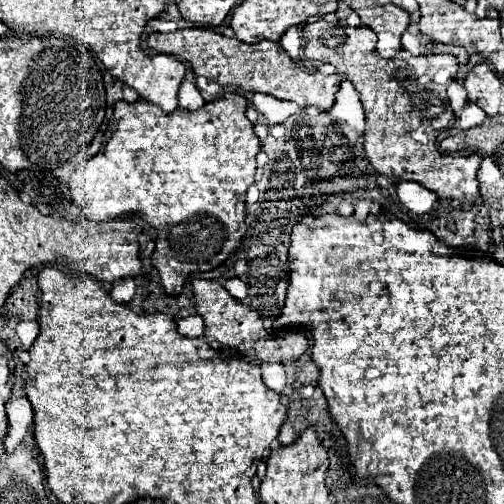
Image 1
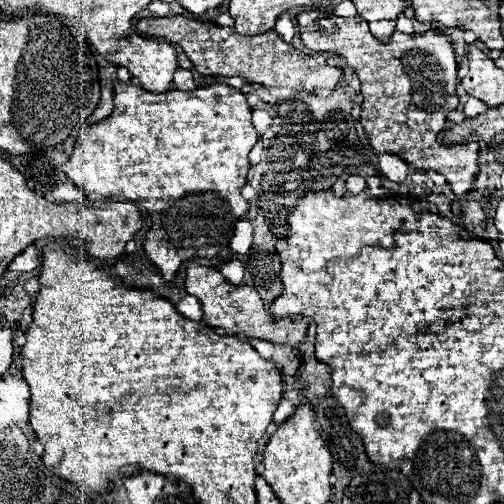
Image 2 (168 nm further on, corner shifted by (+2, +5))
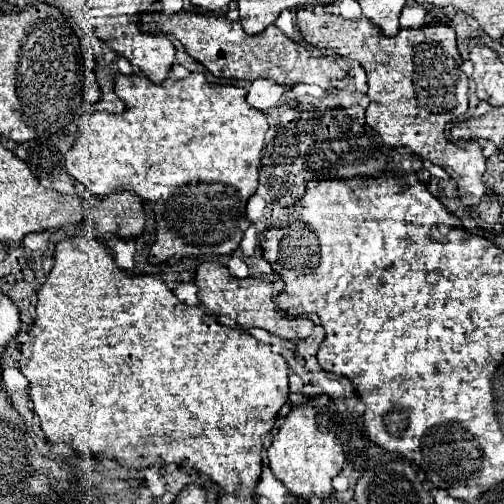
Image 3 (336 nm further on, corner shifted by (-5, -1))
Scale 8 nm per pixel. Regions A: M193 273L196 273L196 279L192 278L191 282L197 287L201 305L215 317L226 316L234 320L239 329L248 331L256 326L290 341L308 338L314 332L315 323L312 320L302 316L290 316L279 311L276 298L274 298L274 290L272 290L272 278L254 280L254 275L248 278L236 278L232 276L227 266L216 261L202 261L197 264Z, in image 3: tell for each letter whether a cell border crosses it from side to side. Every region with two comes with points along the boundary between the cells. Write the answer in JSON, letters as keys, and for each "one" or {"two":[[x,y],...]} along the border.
{"A":"one"}

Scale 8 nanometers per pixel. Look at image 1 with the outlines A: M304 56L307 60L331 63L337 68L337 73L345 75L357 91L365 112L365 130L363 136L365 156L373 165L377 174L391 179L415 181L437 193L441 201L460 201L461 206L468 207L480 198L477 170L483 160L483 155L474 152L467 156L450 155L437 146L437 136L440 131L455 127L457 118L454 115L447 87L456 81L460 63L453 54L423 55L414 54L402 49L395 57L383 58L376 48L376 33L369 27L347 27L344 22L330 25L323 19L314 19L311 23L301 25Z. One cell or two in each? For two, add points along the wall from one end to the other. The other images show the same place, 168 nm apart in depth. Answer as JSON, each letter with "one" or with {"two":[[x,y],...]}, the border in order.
{"A":"one"}

